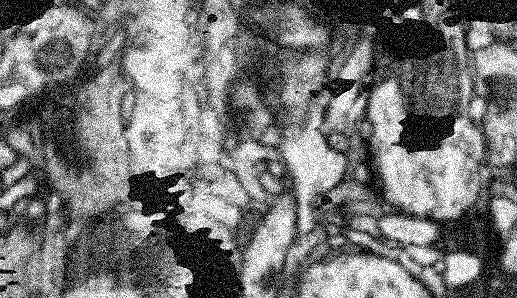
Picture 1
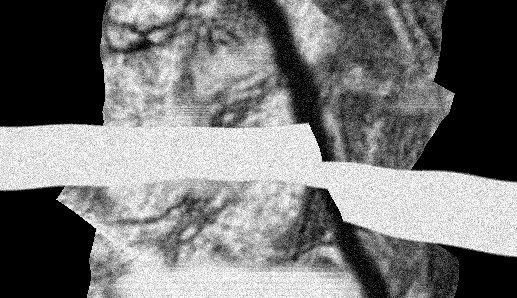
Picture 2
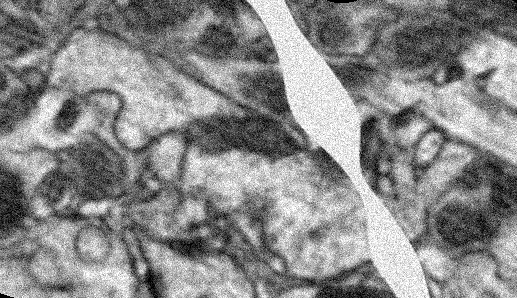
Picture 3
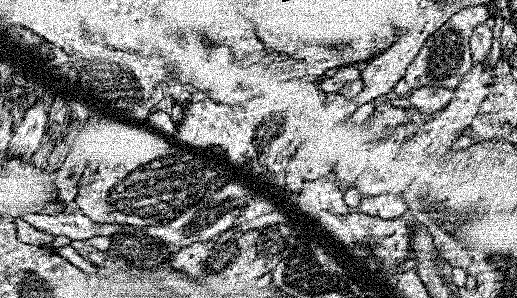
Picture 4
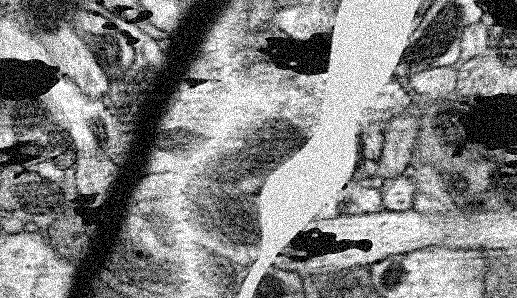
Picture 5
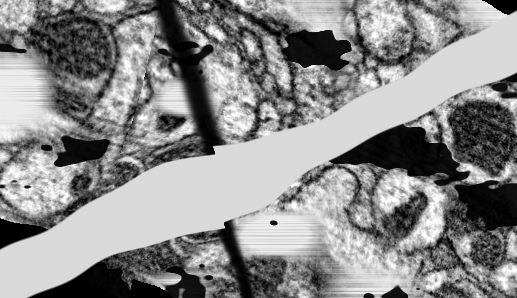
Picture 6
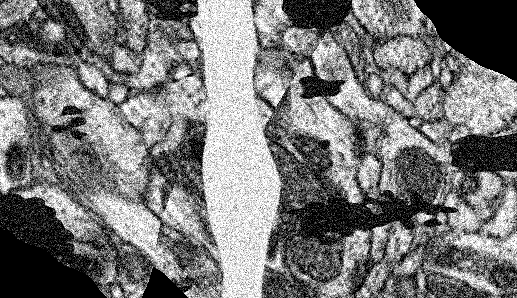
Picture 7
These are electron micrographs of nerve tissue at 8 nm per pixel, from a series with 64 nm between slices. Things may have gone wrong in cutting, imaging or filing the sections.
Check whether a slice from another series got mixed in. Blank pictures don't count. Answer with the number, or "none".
1

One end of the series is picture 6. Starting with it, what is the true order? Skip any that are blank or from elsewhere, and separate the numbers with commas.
6, 2, 3, 5, 4, 7

